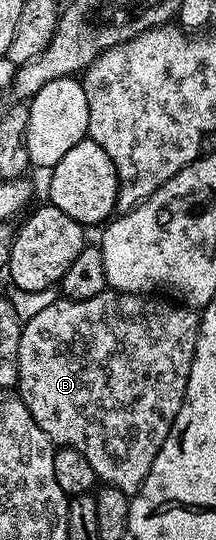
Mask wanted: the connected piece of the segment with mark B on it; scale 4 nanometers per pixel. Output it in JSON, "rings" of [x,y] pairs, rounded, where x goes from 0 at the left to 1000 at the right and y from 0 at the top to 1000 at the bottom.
{"rings":[[[495,537],[444,544],[444,552],[407,552],[403,556],[278,552],[241,567],[185,574],[185,581],[167,581],[144,593],[106,598],[93,648],[83,650],[74,719],[102,743],[130,752],[167,789],[185,789],[185,796],[204,796],[204,804],[222,804],[222,811],[250,817],[255,824],[370,833],[407,848],[407,863],[426,863],[435,880],[458,891],[519,896],[588,915],[634,911],[639,902],[667,893],[685,870],[704,870],[704,856],[722,848],[722,841],[741,841],[741,826],[759,826],[759,811],[778,811],[796,781],[856,743],[870,693],[889,685],[889,663],[907,648],[917,594],[926,591],[921,580],[894,570],[856,569],[824,559],[773,559],[750,552],[690,556],[685,550],[690,546],[676,544]]]}

